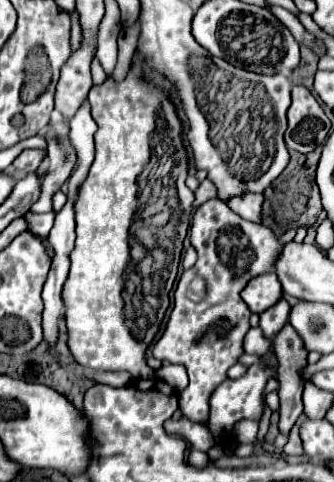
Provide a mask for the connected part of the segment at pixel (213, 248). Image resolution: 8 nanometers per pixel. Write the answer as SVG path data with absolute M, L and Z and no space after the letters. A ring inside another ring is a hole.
M219 200L201 204L193 214L191 224L191 244L197 250L199 260L183 272L175 290L175 308L163 336L151 346L151 354L157 360L171 360L173 364L187 368L189 386L179 392L179 410L189 420L201 424L209 418L211 394L229 378L227 370L245 354L243 340L251 328L251 310L239 294L251 278L271 270L281 244L267 226L239 218L239 214ZM197 276L207 282L207 296L201 302L193 302L185 294L187 286Z

